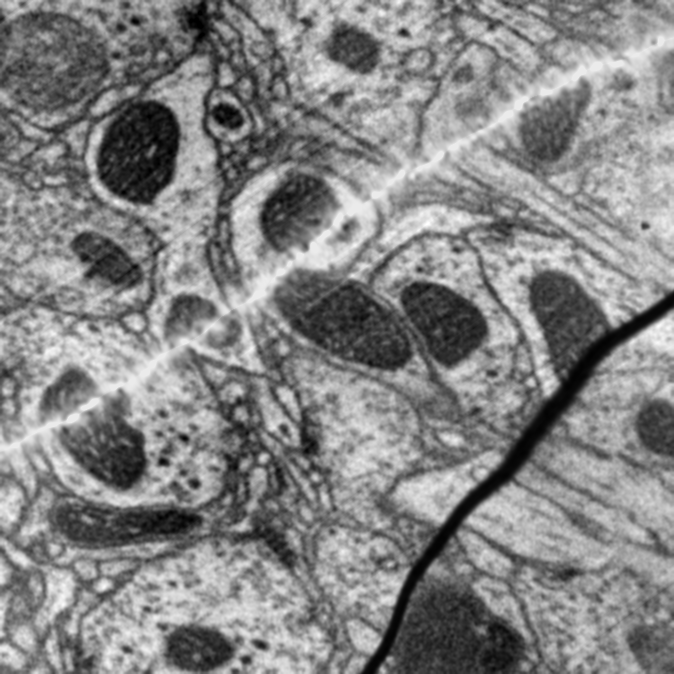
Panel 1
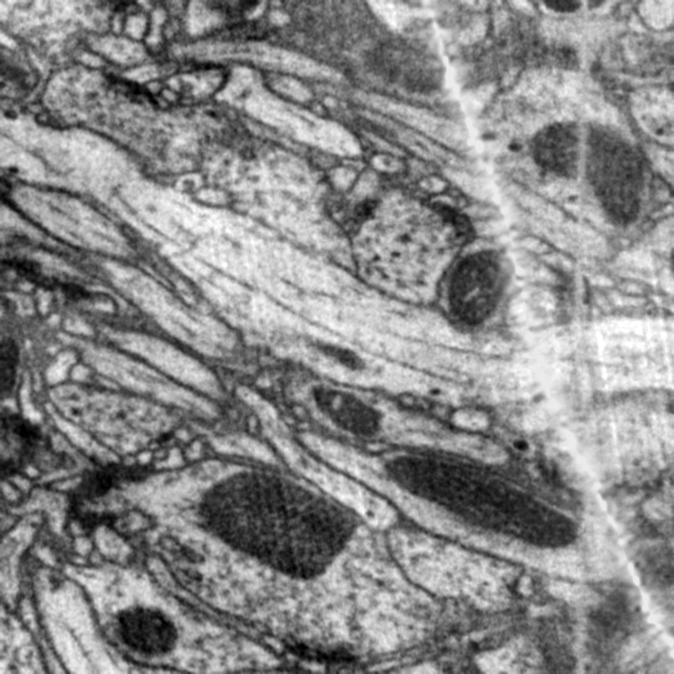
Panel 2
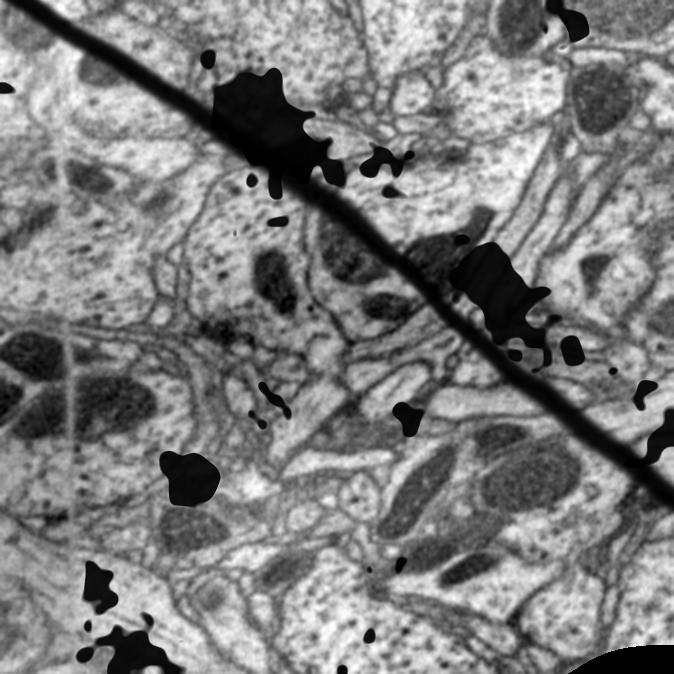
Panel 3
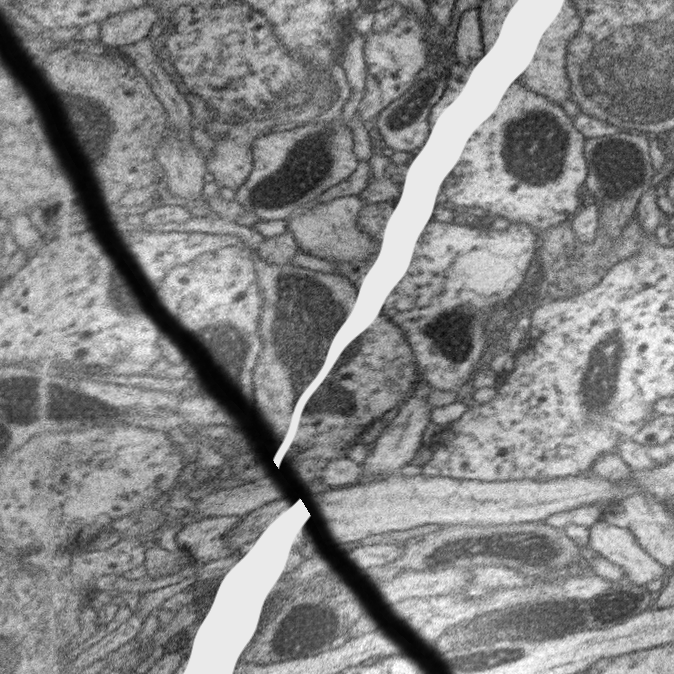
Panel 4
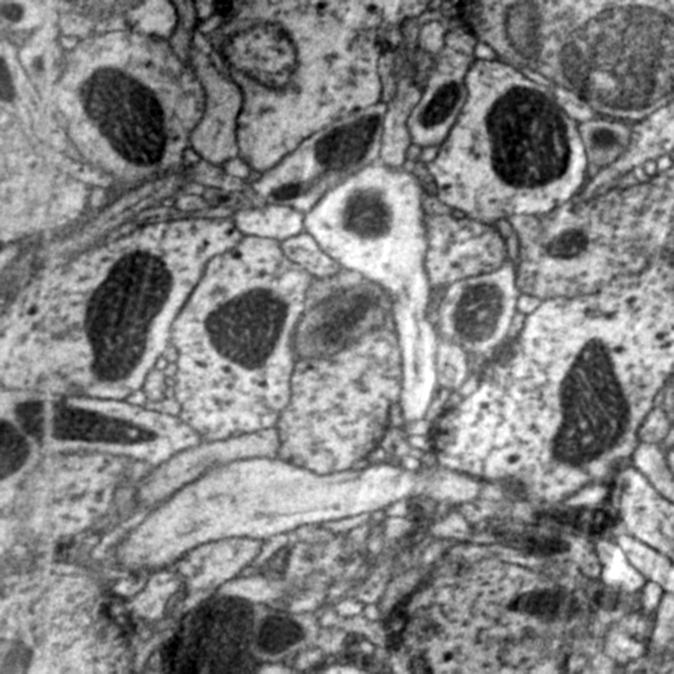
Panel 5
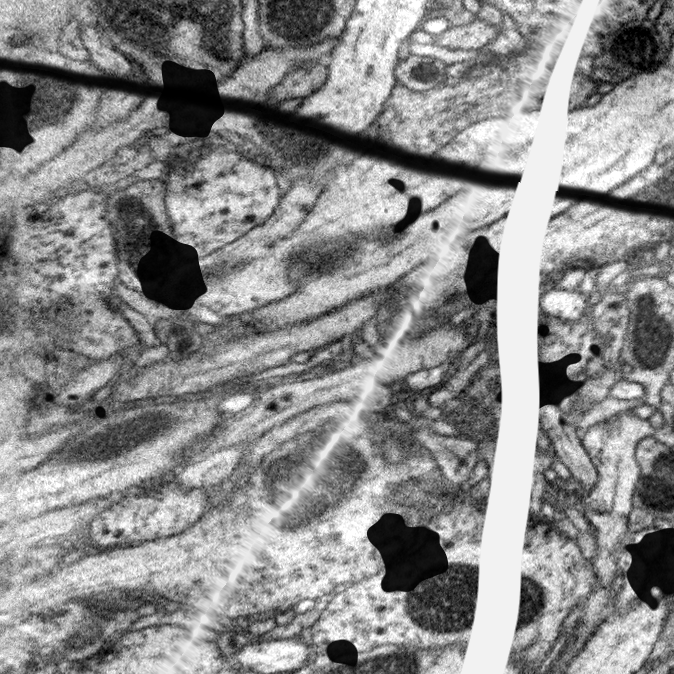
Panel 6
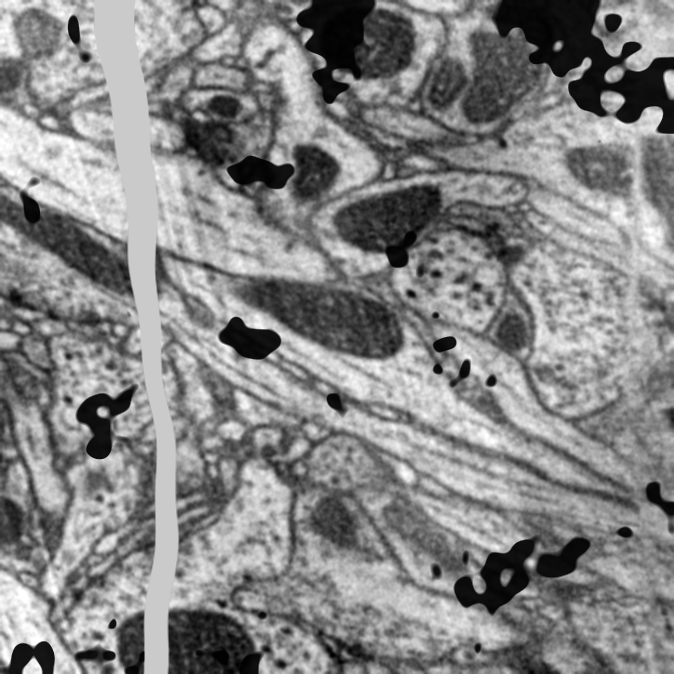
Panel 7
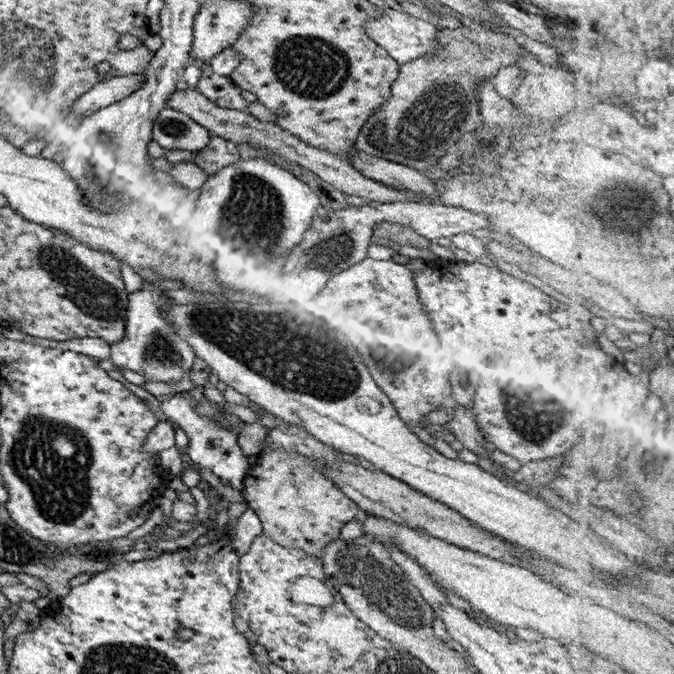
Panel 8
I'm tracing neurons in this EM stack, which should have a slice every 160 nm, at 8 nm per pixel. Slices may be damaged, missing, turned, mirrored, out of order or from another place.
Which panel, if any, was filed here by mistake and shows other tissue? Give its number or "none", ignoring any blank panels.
none

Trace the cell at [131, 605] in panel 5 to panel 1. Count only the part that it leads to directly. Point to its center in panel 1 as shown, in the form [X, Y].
[485, 558]

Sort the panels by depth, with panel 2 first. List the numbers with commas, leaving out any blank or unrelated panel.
2, 6, 7, 8, 1, 5, 4, 3

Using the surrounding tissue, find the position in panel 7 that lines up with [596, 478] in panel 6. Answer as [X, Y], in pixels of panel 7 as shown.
[74, 524]

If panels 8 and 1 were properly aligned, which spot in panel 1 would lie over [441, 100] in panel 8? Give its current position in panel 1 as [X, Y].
[484, 80]

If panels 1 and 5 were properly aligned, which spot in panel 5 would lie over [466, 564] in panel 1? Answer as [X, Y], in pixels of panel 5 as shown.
[202, 580]

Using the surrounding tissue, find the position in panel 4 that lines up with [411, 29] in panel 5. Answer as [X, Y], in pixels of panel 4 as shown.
[388, 26]

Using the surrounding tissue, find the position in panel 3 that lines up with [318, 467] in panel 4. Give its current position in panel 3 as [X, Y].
[366, 373]

